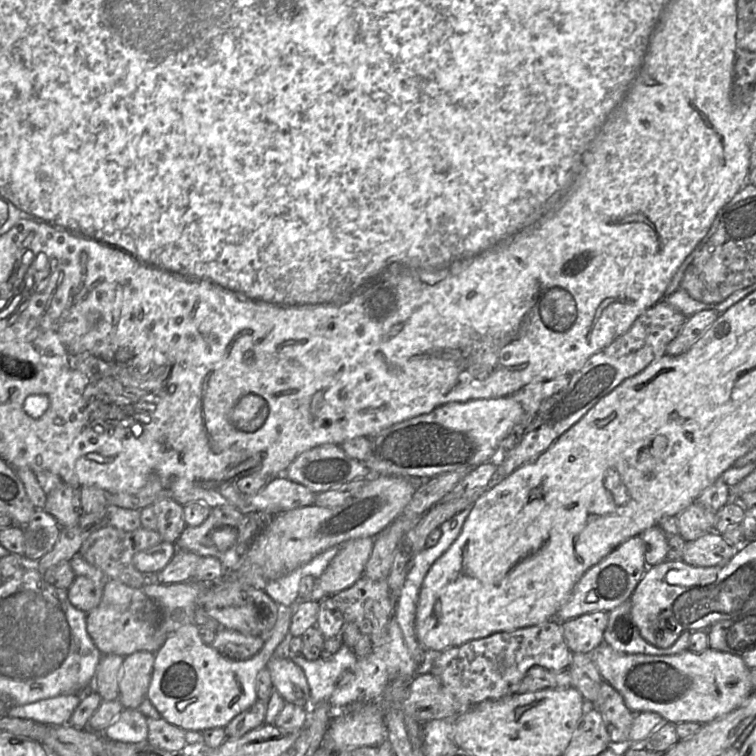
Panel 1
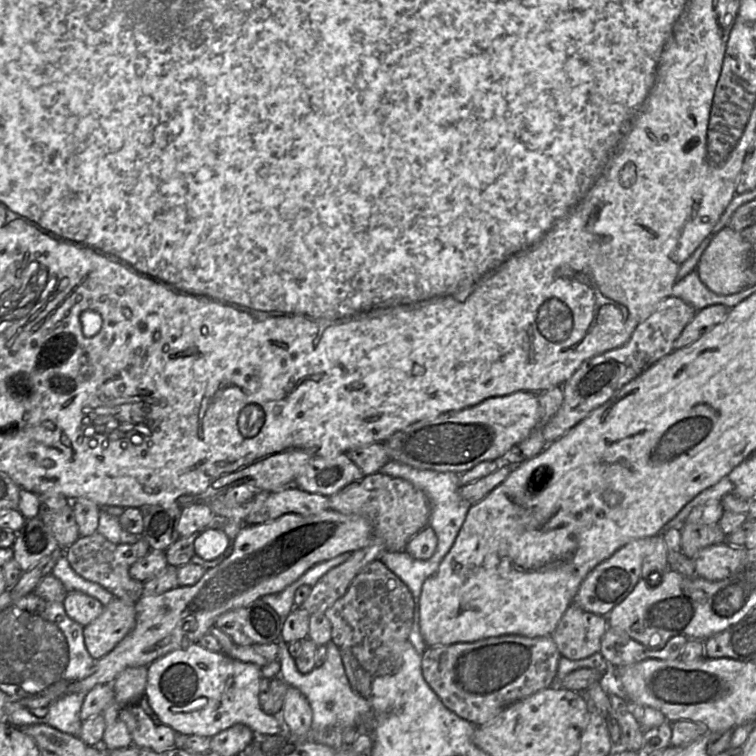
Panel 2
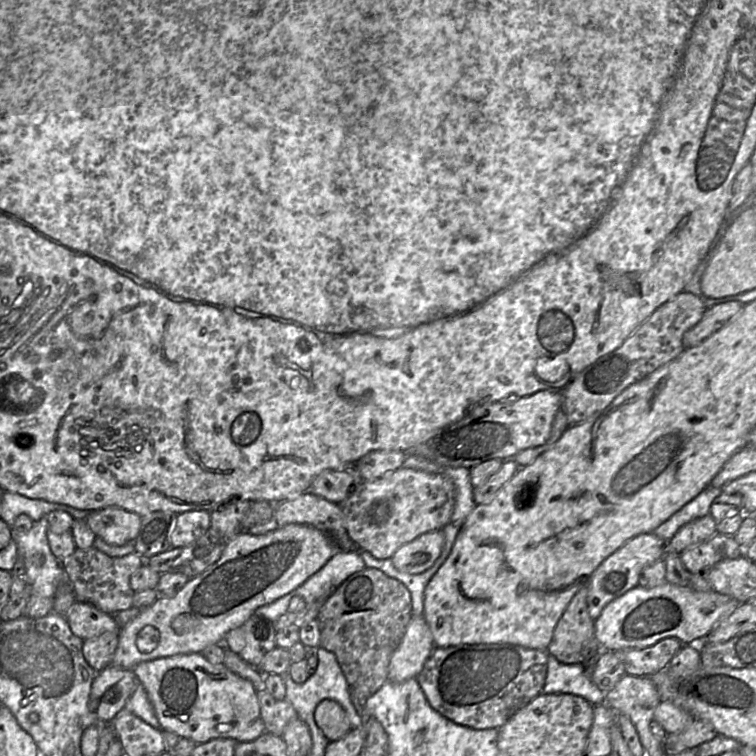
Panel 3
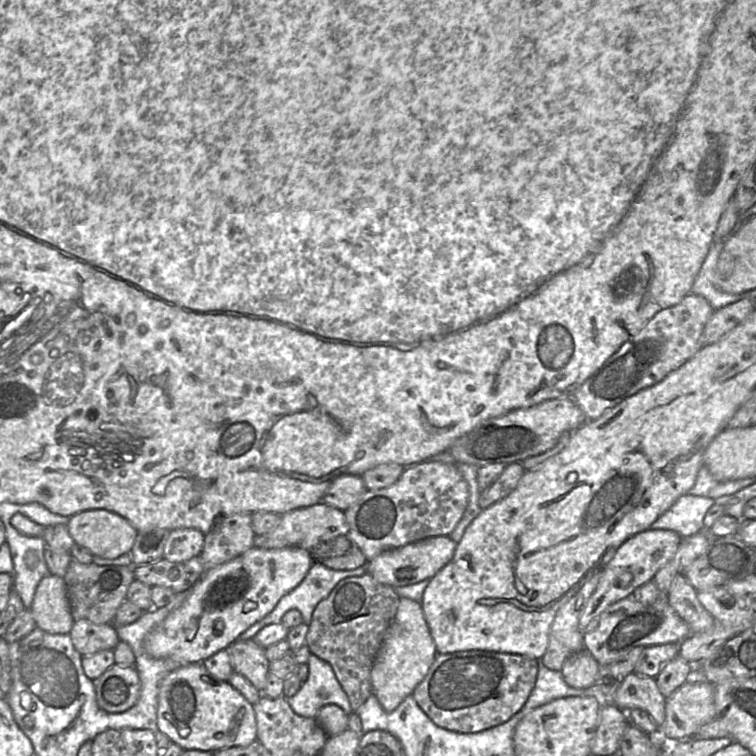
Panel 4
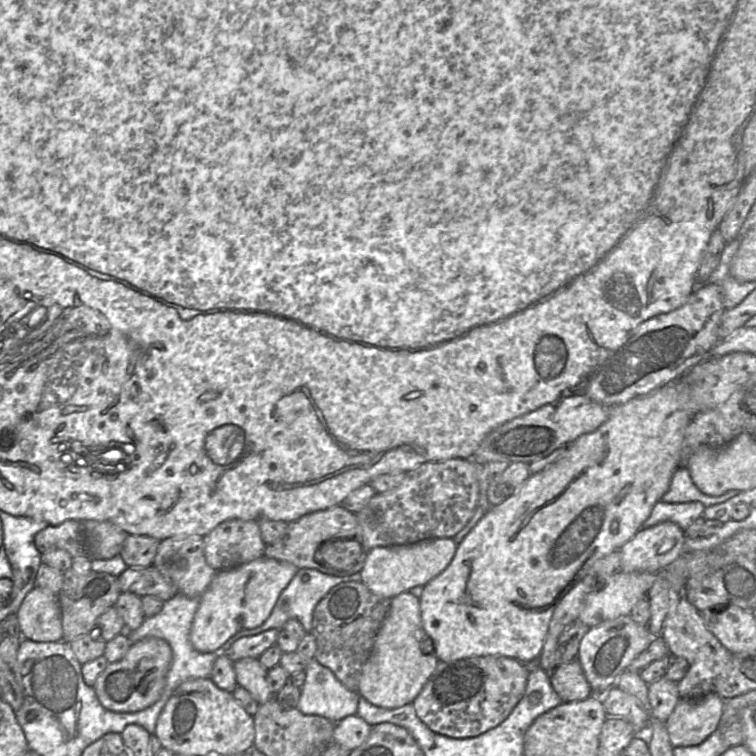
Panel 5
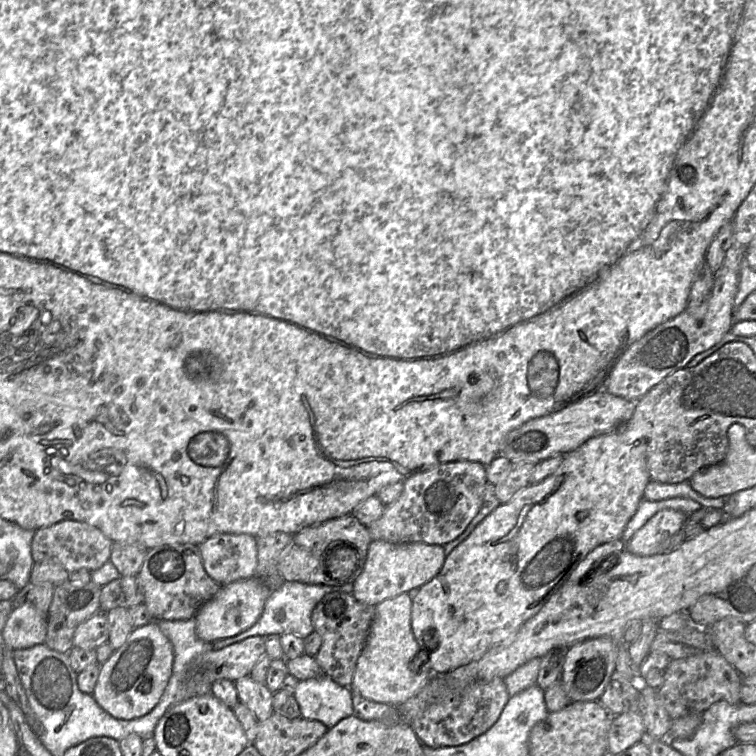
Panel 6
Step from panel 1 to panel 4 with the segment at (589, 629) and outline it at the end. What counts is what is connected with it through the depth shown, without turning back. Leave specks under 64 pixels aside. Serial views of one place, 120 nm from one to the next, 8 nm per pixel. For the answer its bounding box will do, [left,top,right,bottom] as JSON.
[541,571,600,671]

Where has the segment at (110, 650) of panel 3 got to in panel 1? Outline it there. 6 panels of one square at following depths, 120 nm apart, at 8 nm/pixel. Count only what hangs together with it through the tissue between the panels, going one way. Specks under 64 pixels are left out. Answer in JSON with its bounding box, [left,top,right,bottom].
[87,579,167,657]

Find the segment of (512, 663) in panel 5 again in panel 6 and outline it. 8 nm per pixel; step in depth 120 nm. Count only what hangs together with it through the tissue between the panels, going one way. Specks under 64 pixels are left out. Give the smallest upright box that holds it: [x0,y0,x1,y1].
[412,678,510,746]

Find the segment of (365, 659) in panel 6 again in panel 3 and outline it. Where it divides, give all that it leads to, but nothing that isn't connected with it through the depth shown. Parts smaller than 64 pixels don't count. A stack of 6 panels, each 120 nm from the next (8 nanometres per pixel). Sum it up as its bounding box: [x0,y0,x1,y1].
[388,616,435,683]

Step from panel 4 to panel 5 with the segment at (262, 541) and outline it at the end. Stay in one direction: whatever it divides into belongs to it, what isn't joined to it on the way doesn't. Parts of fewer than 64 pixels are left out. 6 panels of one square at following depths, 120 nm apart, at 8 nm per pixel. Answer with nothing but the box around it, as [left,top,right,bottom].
[264,505,362,573]

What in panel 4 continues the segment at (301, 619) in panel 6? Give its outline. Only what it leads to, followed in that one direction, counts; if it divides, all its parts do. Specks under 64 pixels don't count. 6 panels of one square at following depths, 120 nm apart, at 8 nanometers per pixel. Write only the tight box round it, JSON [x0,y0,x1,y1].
[238,562,365,640]

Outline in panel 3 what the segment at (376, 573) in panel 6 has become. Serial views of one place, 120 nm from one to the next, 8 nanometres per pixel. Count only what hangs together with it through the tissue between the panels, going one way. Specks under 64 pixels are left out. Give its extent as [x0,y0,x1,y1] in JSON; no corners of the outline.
[391,530,444,574]

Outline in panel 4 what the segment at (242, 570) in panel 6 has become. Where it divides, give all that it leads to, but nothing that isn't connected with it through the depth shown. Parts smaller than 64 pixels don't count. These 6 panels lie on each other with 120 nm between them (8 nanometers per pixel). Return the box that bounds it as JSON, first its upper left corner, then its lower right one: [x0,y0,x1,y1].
[200,514,255,573]

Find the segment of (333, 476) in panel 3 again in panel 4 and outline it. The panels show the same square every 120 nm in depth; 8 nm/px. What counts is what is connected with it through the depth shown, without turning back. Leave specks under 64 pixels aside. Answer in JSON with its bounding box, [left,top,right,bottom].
[322,474,366,511]

